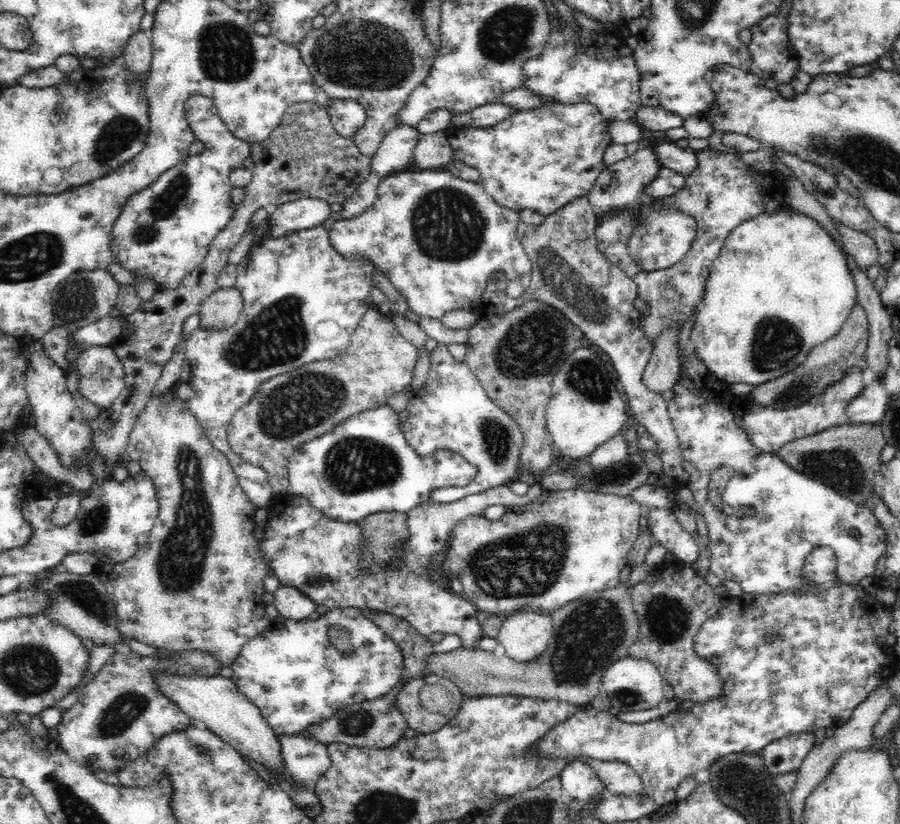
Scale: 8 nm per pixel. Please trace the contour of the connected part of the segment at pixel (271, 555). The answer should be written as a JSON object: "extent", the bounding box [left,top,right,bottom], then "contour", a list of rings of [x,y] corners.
{"extent":[257,485,543,649],"contour":[[[508,485],[489,488],[484,492],[474,493],[473,495],[463,496],[460,500],[450,504],[440,504],[433,500],[428,500],[418,505],[416,508],[407,512],[407,527],[409,535],[403,542],[403,553],[399,565],[390,565],[382,569],[379,573],[368,573],[360,567],[360,548],[364,544],[362,537],[362,527],[357,522],[346,522],[334,520],[322,514],[317,508],[314,508],[308,499],[302,496],[296,496],[289,493],[278,493],[273,498],[271,505],[266,507],[268,511],[268,522],[263,528],[262,540],[257,542],[259,551],[262,553],[262,560],[276,574],[279,586],[293,586],[300,592],[303,592],[308,598],[312,599],[318,606],[324,606],[326,610],[336,608],[369,608],[376,612],[385,612],[386,614],[398,616],[398,619],[404,619],[420,635],[428,638],[436,632],[447,634],[456,634],[462,640],[461,648],[474,649],[476,641],[482,635],[482,626],[479,625],[476,612],[477,608],[464,596],[447,592],[437,583],[428,579],[428,562],[430,556],[435,553],[443,552],[446,542],[449,540],[452,529],[457,522],[464,520],[468,516],[482,515],[488,506],[500,504],[505,507],[524,506],[532,502],[543,494],[542,486],[529,485],[529,491],[520,496],[515,494]]]}

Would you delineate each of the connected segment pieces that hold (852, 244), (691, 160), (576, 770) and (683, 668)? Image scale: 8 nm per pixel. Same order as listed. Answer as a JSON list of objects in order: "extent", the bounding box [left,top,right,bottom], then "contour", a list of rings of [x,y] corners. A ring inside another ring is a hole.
[{"extent":[835,222,879,274],"contour":[[[835,222],[840,235],[842,235],[842,244],[844,249],[856,259],[856,265],[866,274],[869,266],[878,265],[879,252],[875,240],[863,232],[852,230],[844,226],[841,222]]]},{"extent":[654,140,698,177],"contour":[[[671,140],[660,141],[654,148],[654,153],[656,153],[658,161],[662,163],[660,167],[671,169],[674,173],[684,177],[692,174],[698,166],[694,150],[678,148]]]},{"extent":[560,762,607,802],"contour":[[[572,762],[560,772],[560,782],[568,796],[578,802],[596,800],[596,796],[607,796],[607,788],[596,771],[584,762]]]},{"extent":[629,561,733,704],"contour":[[[663,561],[652,567],[644,581],[632,586],[630,594],[633,609],[639,619],[639,636],[637,642],[630,646],[629,657],[654,664],[663,677],[664,683],[674,689],[674,695],[678,700],[692,700],[700,704],[706,700],[720,699],[723,696],[723,681],[714,665],[710,665],[708,661],[694,653],[694,636],[700,632],[706,620],[716,616],[733,599],[726,587],[710,586],[705,581],[705,577],[700,577],[690,563]]]}]

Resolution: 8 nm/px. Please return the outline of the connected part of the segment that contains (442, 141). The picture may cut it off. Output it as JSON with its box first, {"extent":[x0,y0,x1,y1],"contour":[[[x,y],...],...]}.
{"extent":[413,131,453,171],"contour":[[[446,131],[422,135],[417,142],[413,157],[414,166],[421,171],[439,169],[453,162],[452,148],[446,137]]]}

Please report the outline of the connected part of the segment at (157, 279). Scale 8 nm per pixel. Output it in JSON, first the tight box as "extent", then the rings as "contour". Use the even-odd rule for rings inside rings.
{"extent":[110,94,252,289],"contour":[[[201,94],[187,98],[185,117],[194,135],[204,143],[206,149],[200,154],[189,155],[173,168],[166,170],[153,184],[130,196],[128,202],[122,206],[122,212],[118,220],[114,221],[110,233],[113,262],[120,264],[130,273],[138,273],[142,277],[150,278],[158,286],[164,286],[166,289],[178,288],[195,268],[202,264],[214,236],[218,236],[218,232],[228,226],[235,212],[234,205],[230,201],[233,185],[229,175],[236,168],[243,167],[243,162],[250,157],[250,146],[252,146],[250,142],[236,139],[231,134],[223,118],[217,113],[211,98]]]}

